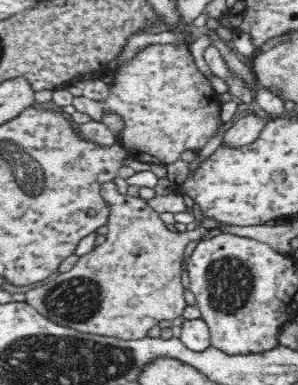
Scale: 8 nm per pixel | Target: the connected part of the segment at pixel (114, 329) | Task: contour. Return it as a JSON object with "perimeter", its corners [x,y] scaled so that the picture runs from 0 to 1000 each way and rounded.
{"perimeter":[[[379,468],[336,481],[336,509],[356,522],[366,543],[352,626],[262,668],[228,704],[181,709],[141,730],[131,745],[101,748],[81,761],[84,782],[208,849],[275,865],[393,875],[406,883],[477,881],[490,875],[497,857],[537,834],[591,829],[614,818],[628,792],[611,764],[621,748],[604,732],[614,657],[638,629],[674,623],[698,595],[685,587],[614,603],[564,595],[534,553],[490,532],[483,514],[403,504]]]}

